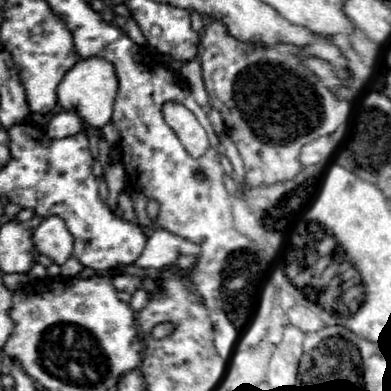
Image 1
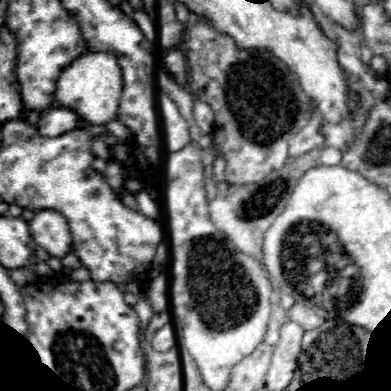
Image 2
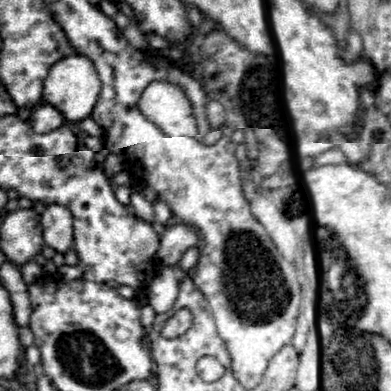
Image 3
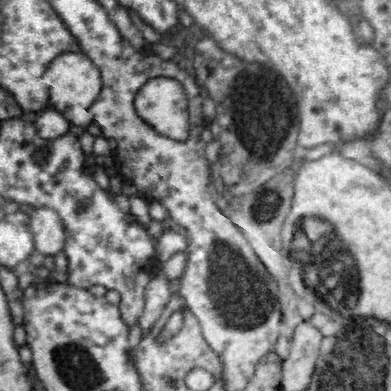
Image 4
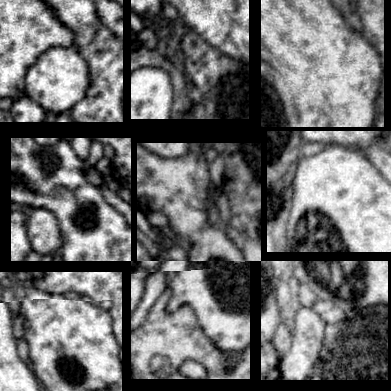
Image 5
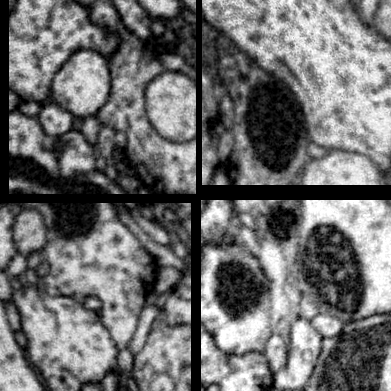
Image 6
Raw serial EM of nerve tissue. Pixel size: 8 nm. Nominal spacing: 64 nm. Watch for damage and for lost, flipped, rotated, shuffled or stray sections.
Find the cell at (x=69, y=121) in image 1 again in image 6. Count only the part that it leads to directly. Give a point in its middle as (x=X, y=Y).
(x=56, y=121)

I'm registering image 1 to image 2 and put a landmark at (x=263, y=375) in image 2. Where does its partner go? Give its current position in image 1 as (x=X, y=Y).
(x=263, y=373)

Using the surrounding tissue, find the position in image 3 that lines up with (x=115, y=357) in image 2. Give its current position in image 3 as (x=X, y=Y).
(x=119, y=348)

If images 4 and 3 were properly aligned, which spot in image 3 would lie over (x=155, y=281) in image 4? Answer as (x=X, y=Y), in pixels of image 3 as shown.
(x=165, y=278)

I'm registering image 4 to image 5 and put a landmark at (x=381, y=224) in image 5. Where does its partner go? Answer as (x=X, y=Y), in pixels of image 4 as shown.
(x=381, y=230)

